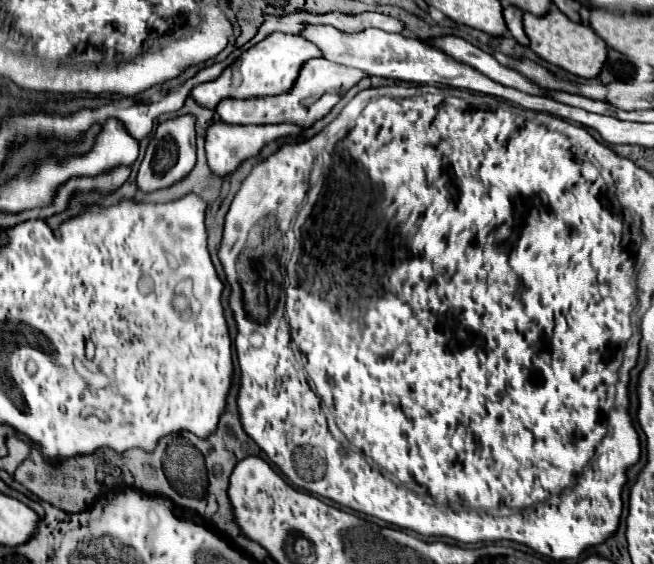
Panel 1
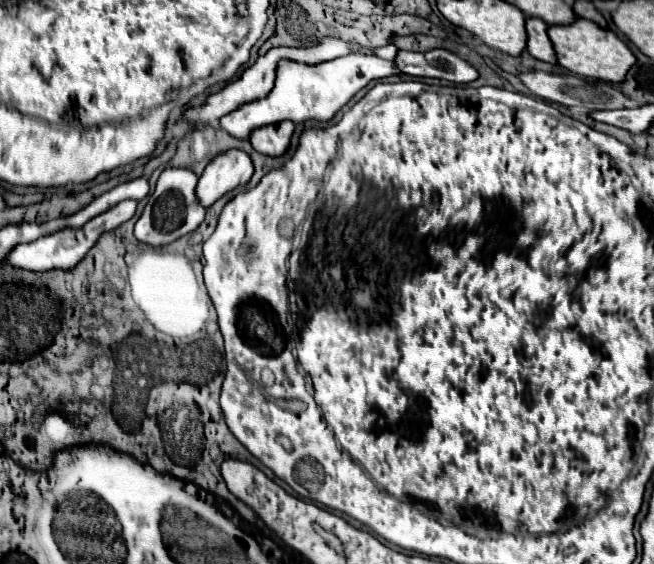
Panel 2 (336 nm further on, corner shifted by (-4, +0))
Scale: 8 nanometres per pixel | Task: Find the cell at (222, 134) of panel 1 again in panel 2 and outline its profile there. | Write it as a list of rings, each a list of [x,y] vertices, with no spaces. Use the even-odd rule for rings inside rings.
[[[229,150],[229,154],[219,154],[217,158],[213,158],[213,162],[209,162],[209,166],[205,168],[203,176],[199,178],[197,198],[207,208],[215,200],[219,200],[225,192],[235,190],[235,188],[247,184],[251,180],[251,176],[253,176],[253,162],[251,162],[247,152],[243,152],[243,150]]]

